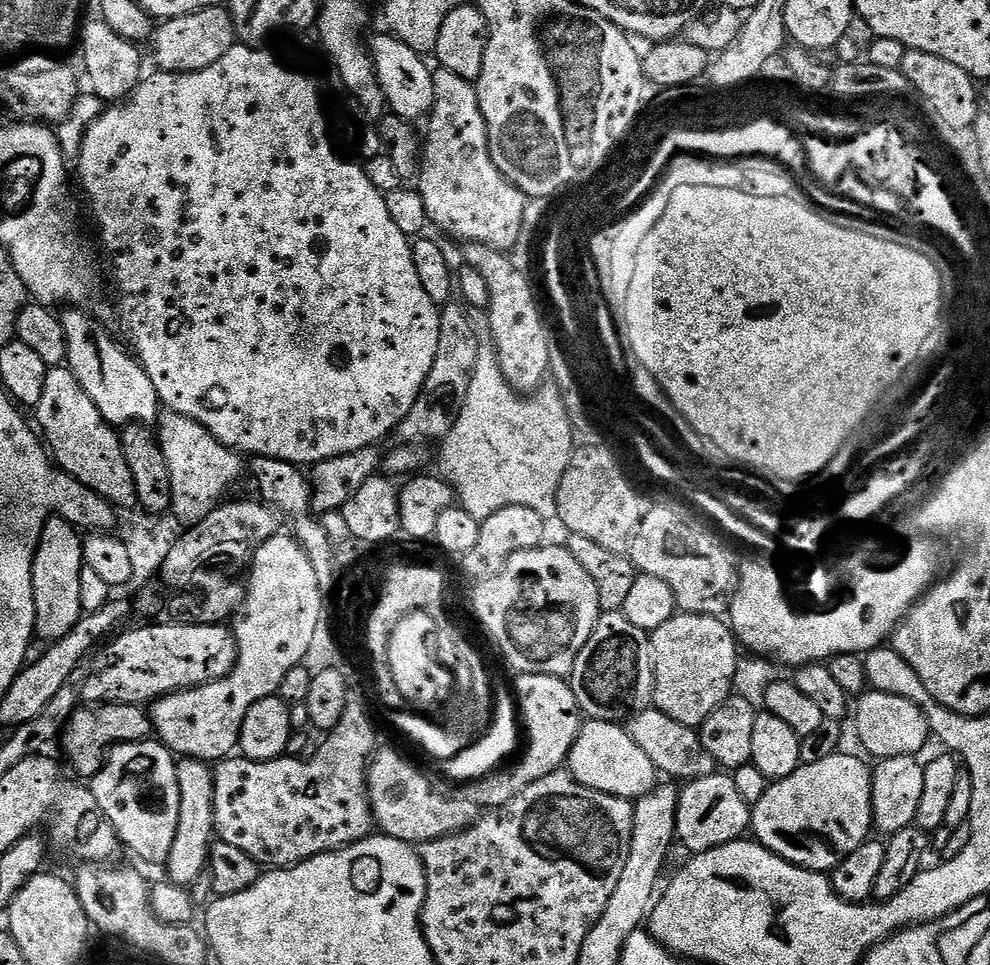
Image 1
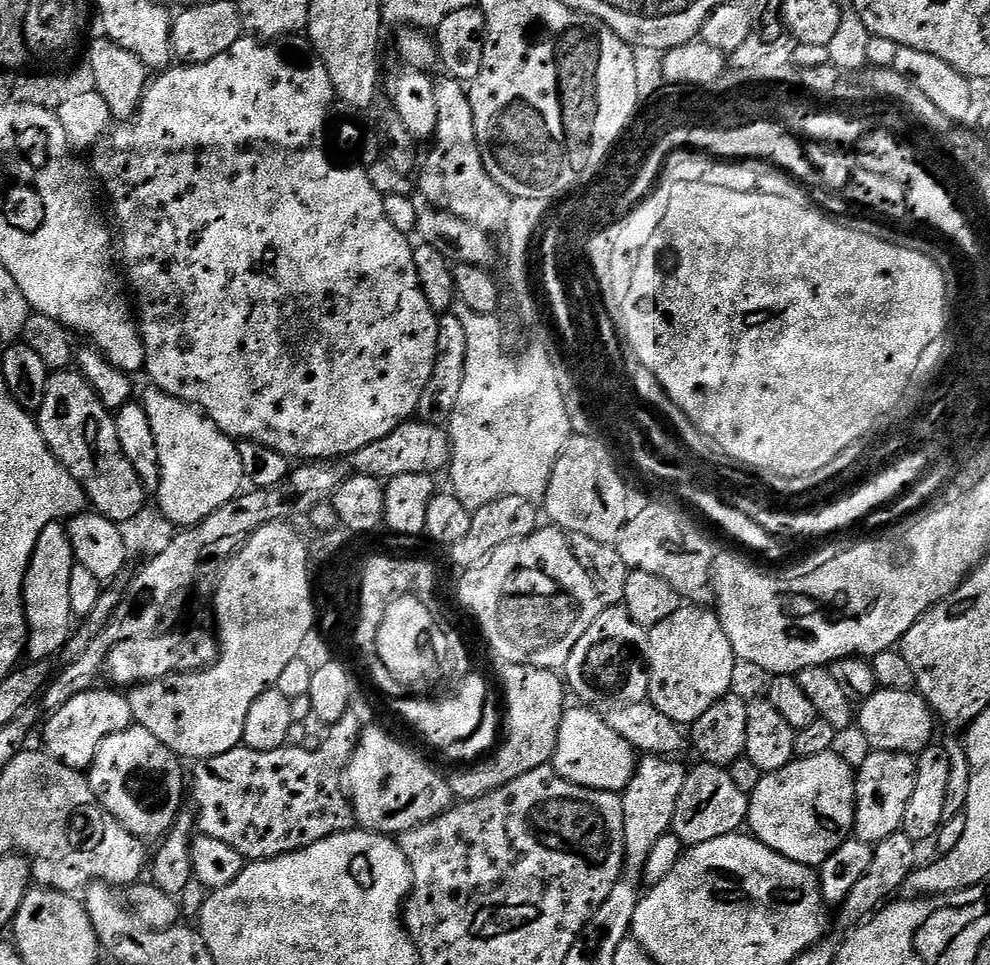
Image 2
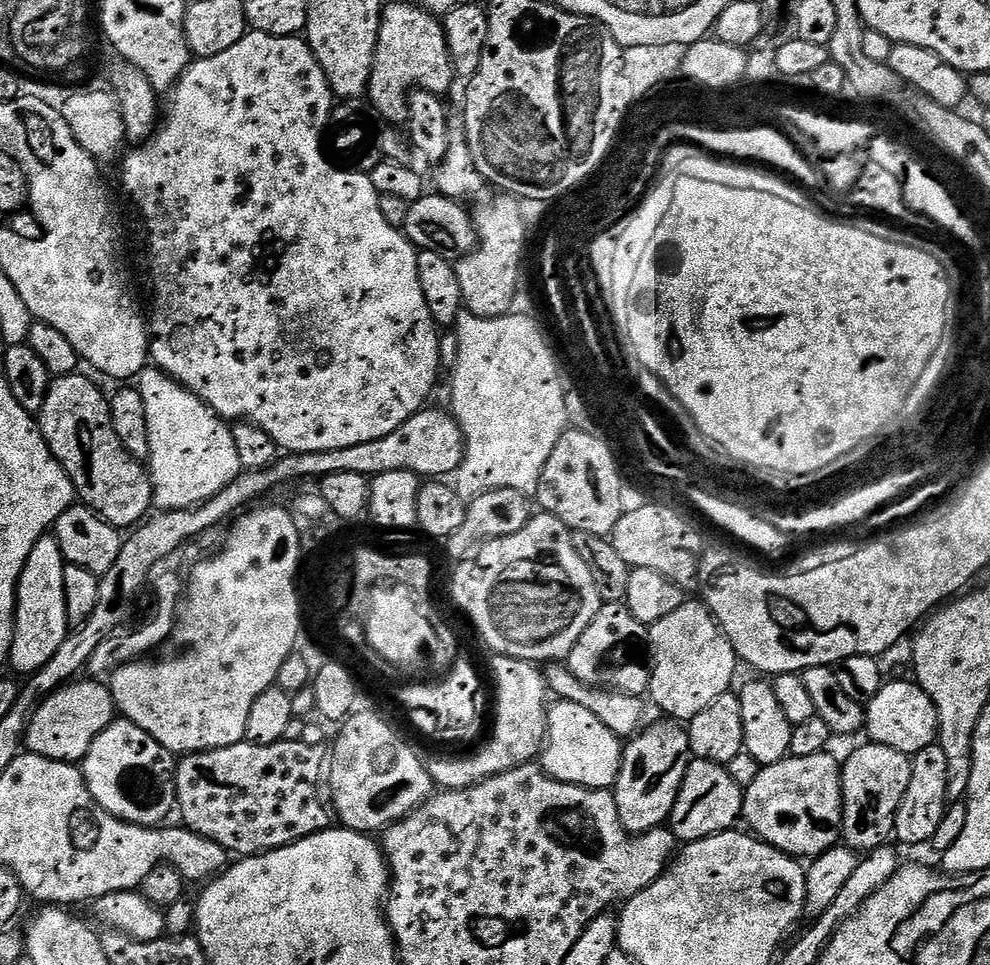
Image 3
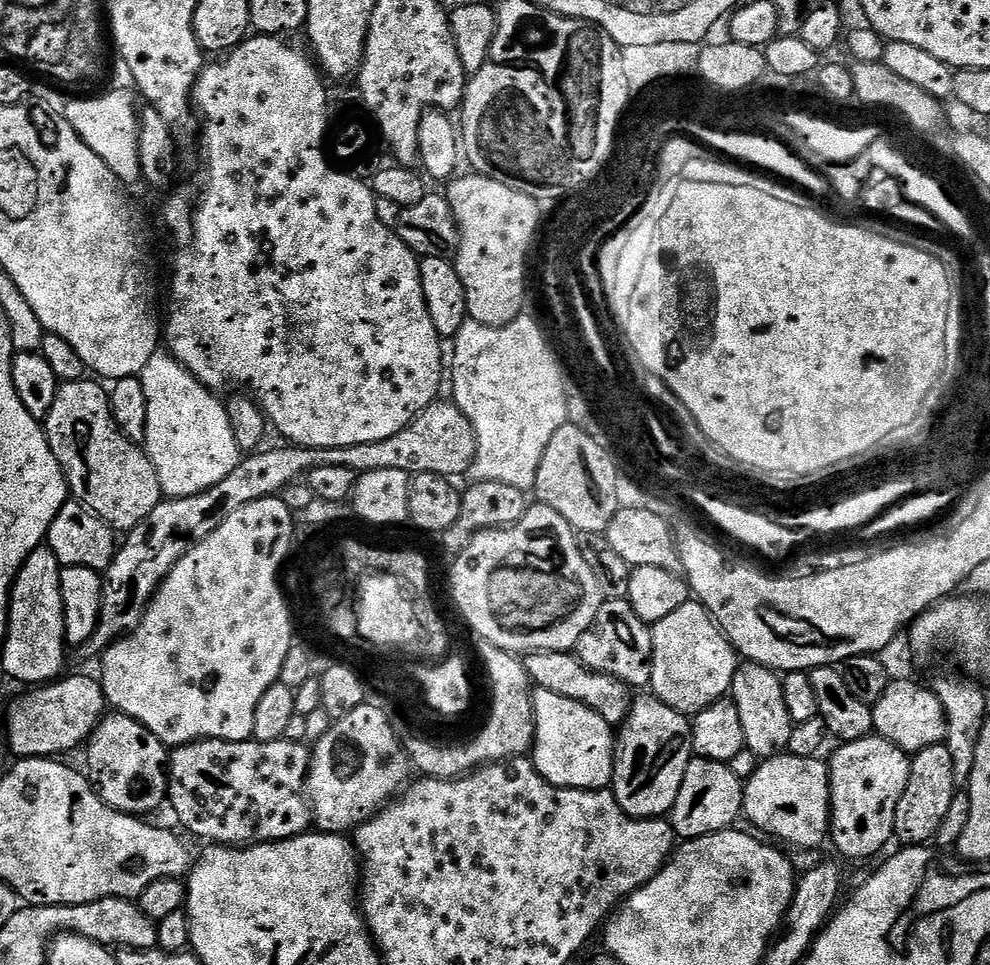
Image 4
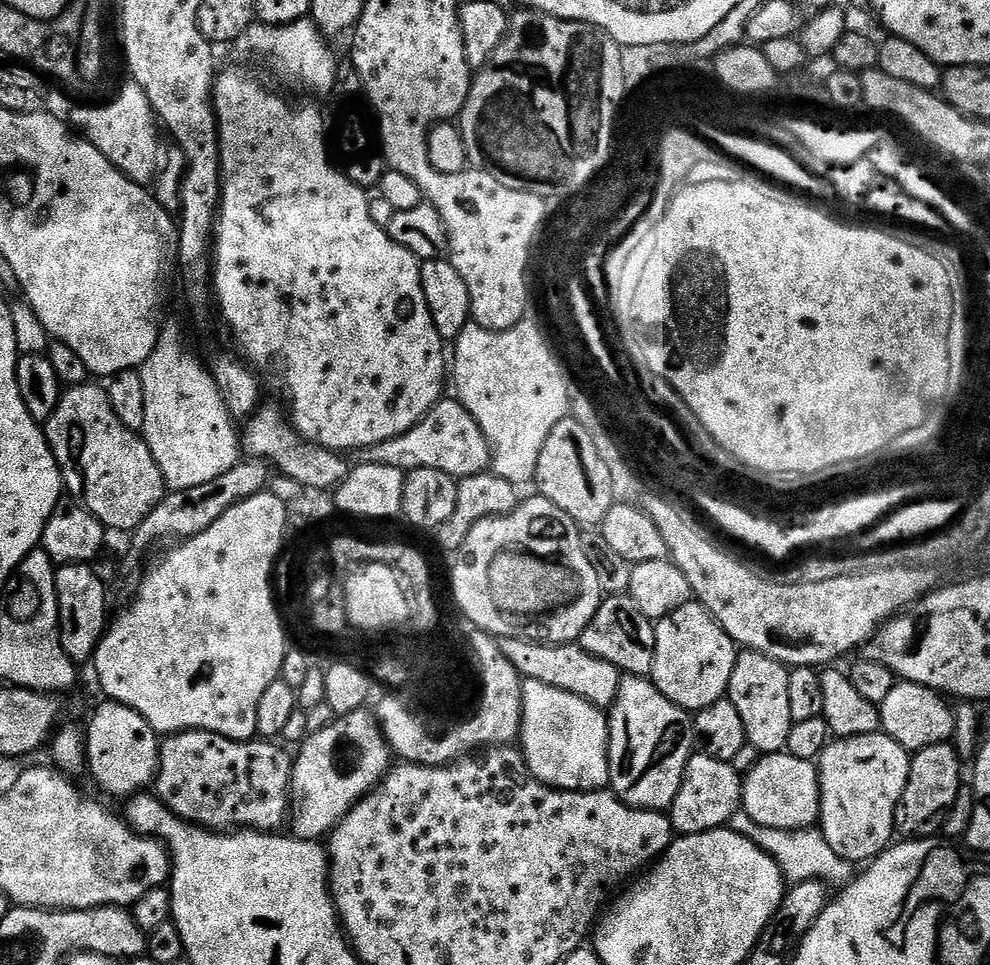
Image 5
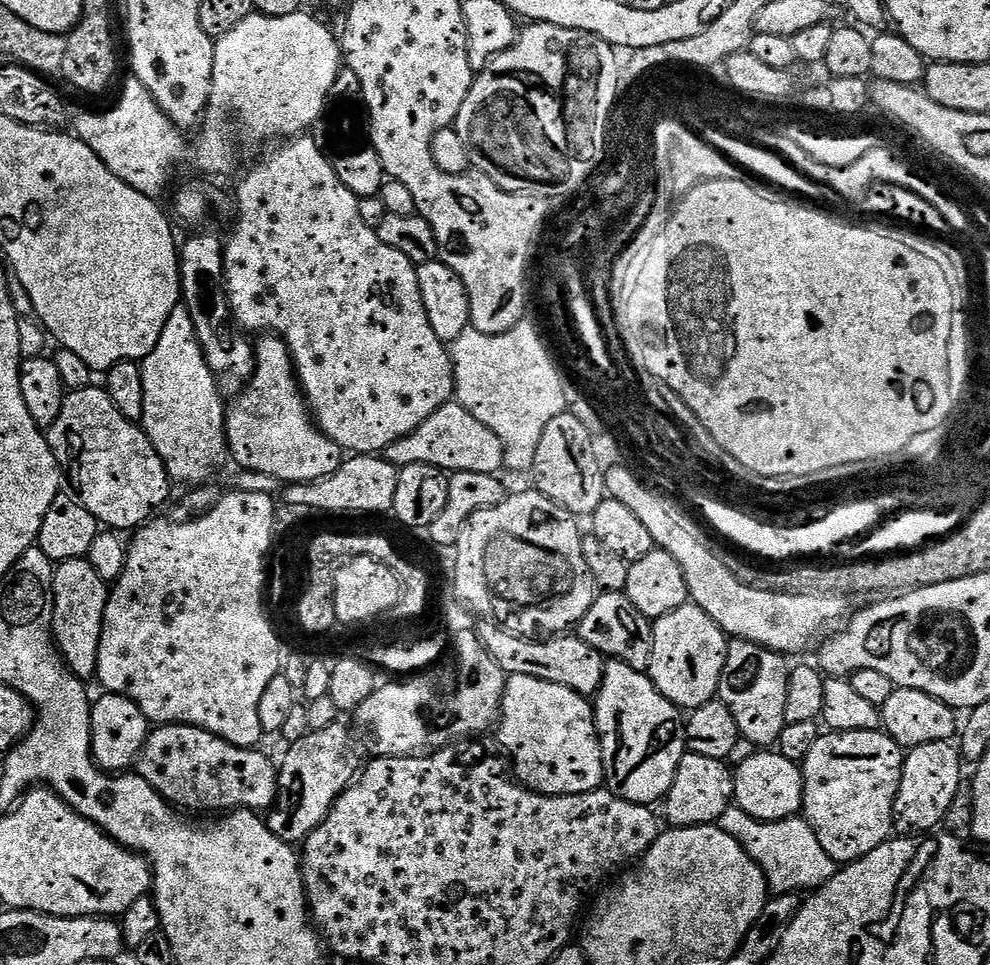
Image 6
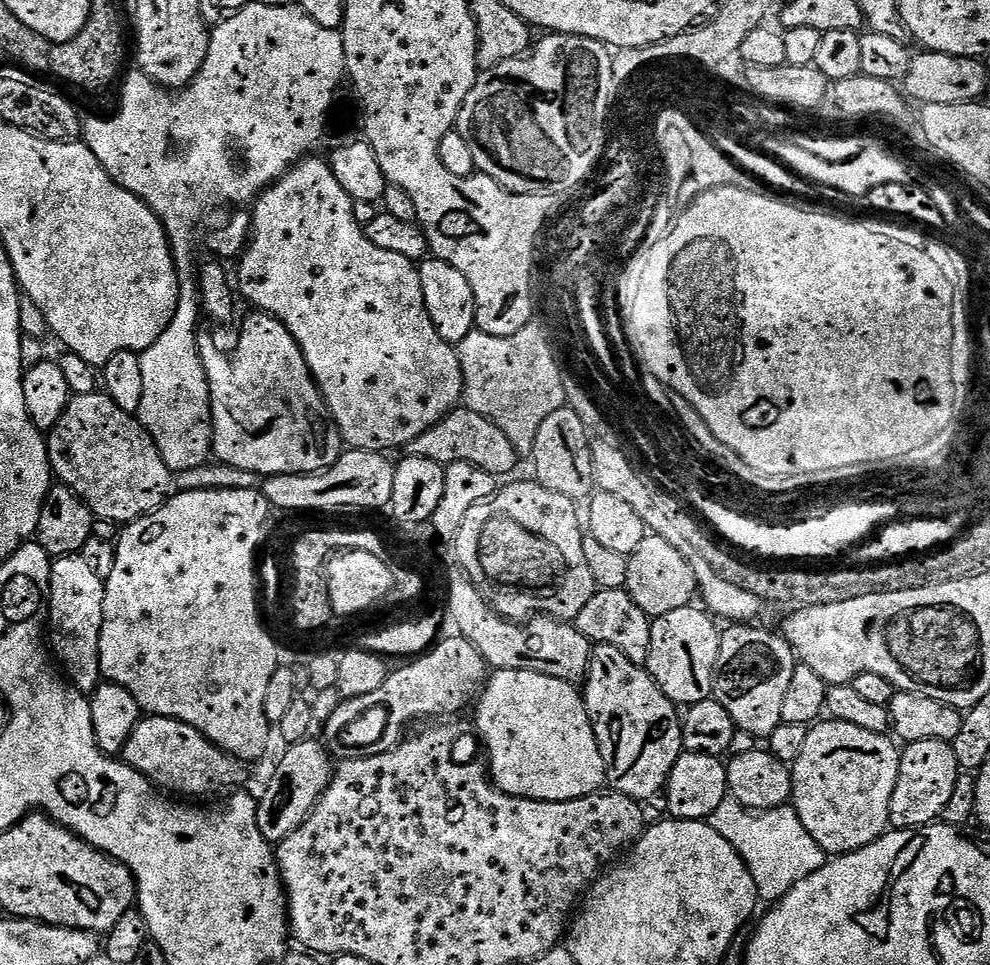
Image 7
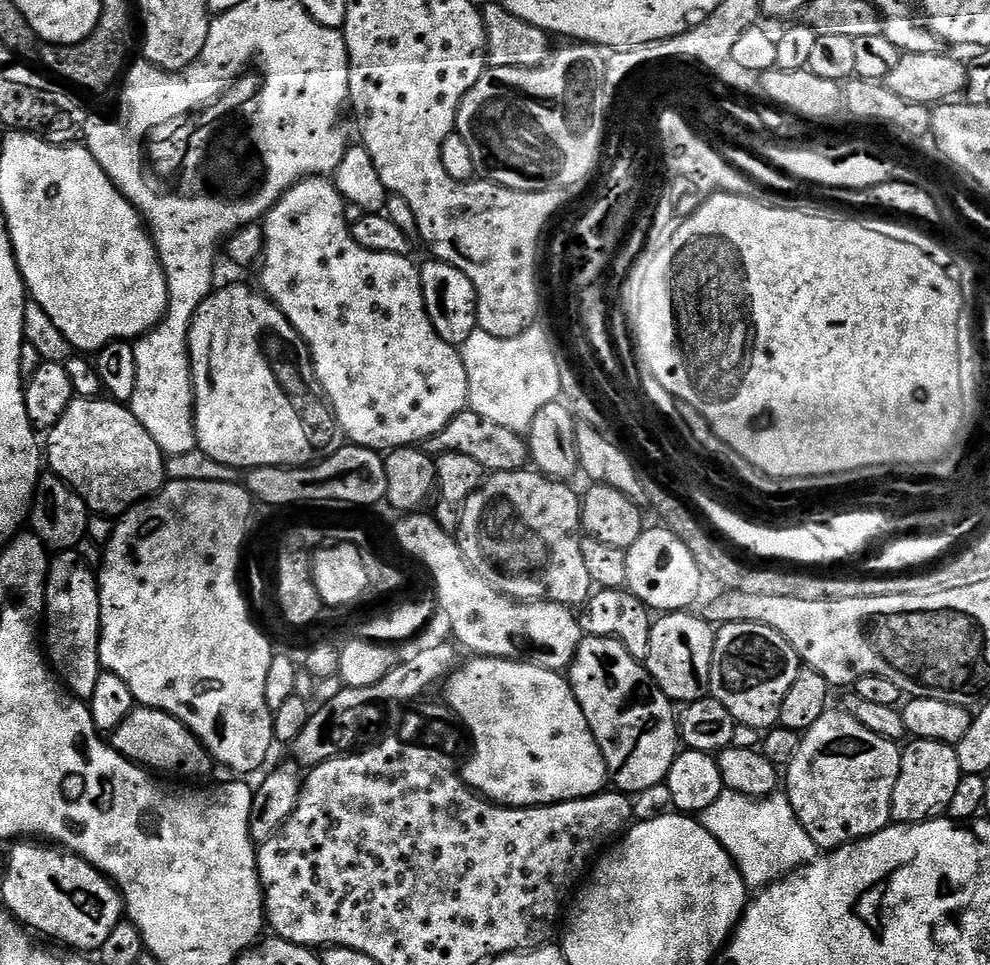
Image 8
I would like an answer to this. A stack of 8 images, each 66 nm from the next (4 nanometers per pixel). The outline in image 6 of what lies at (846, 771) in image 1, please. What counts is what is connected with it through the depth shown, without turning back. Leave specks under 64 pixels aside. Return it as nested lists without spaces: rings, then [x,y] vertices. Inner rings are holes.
[[[757,750],[743,758],[745,760],[740,765],[735,765],[732,777],[735,807],[746,810],[746,814],[759,820],[791,820],[799,817],[804,807],[804,773],[801,765],[778,750]]]

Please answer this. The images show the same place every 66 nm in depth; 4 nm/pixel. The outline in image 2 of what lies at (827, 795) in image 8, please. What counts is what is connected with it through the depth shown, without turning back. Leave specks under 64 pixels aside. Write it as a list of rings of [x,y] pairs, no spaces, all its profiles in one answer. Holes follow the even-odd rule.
[[[869,751],[869,756],[861,762],[856,772],[856,827],[855,839],[873,846],[882,843],[890,834],[901,831],[904,826],[906,802],[910,802],[910,794],[914,794],[914,778],[916,777],[916,762],[905,752]]]

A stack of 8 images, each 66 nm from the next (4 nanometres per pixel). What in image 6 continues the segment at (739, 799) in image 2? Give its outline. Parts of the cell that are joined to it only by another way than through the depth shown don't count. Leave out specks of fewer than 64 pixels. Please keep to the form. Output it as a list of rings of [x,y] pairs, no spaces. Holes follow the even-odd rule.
[[[685,751],[682,762],[678,766],[678,774],[670,786],[668,795],[663,801],[663,815],[668,815],[667,823],[674,828],[689,828],[699,824],[716,824],[721,814],[730,807],[734,797],[732,794],[731,767],[722,760],[702,758],[702,754]]]

